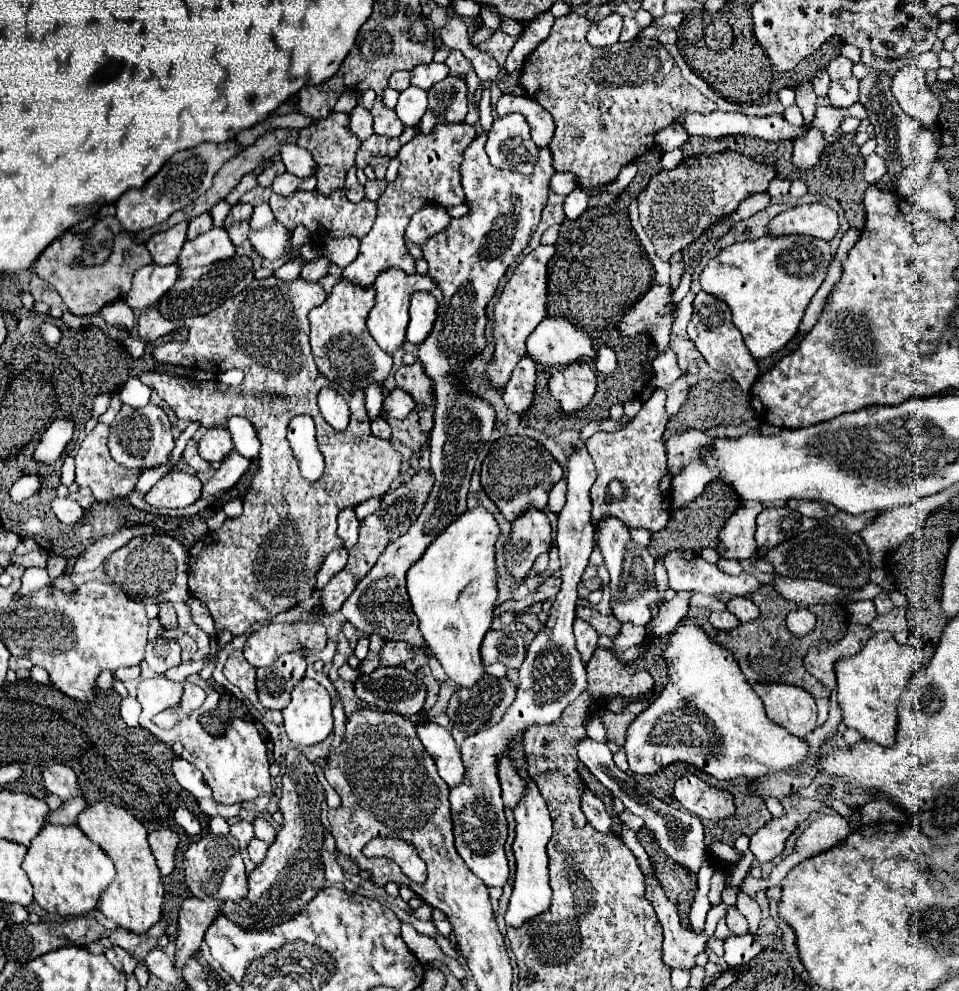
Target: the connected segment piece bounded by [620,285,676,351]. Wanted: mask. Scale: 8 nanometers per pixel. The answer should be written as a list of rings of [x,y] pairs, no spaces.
[[[654,285],[620,321],[622,335],[650,333],[656,337],[658,351],[664,351],[670,341],[676,305],[672,303],[674,289],[670,285]]]

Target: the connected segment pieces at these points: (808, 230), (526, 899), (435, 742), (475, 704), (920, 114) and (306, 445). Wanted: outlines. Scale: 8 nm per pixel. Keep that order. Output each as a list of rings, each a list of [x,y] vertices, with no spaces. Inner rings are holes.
[[[824,203],[796,205],[770,221],[770,235],[812,235],[824,241],[832,241],[838,233],[838,215]]]
[[[518,739],[512,745],[512,755],[510,755],[518,769],[520,775],[528,781],[528,789],[520,801],[520,805],[514,811],[516,817],[516,839],[514,839],[514,855],[516,855],[516,881],[514,881],[514,891],[510,897],[510,905],[508,911],[504,915],[506,925],[518,929],[524,921],[530,921],[532,917],[538,917],[540,913],[548,911],[550,907],[550,897],[552,897],[552,889],[548,885],[548,855],[546,855],[546,843],[552,837],[552,819],[548,815],[548,807],[546,801],[542,799],[536,783],[530,779],[528,771],[526,771],[526,757],[522,751],[522,739]]]
[[[428,723],[428,725],[416,725],[416,735],[420,737],[428,755],[432,755],[438,767],[438,775],[448,783],[448,787],[462,783],[464,765],[450,731],[446,731],[436,723]]]
[[[484,675],[482,681],[478,681],[472,687],[458,687],[450,699],[446,715],[450,717],[452,725],[460,729],[464,735],[474,735],[484,729],[494,727],[500,723],[504,711],[512,705],[516,697],[516,683],[506,675],[506,677],[494,677],[494,675]]]
[[[908,65],[900,69],[892,79],[892,93],[898,99],[904,113],[918,119],[924,127],[936,125],[940,101],[930,91],[926,83],[926,73],[920,67]]]
[[[298,415],[290,421],[288,441],[300,461],[300,471],[308,481],[316,481],[324,471],[324,457],[318,451],[314,421],[308,415]]]

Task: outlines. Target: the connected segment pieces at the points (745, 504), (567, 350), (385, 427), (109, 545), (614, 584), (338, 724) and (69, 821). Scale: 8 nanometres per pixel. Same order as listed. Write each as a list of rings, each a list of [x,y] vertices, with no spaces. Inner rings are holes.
[[[742,501],[742,505],[732,513],[732,517],[720,529],[720,545],[716,547],[720,557],[726,559],[750,559],[756,553],[756,517],[762,511],[758,501]]]
[[[546,317],[528,337],[528,355],[542,371],[594,357],[592,337],[566,317]]]
[[[382,417],[371,421],[371,430],[372,433],[374,433],[376,437],[380,437],[380,439],[386,439],[386,441],[392,439],[392,437],[390,437],[390,425],[388,425]]]
[[[134,525],[134,527],[122,527],[112,535],[104,535],[98,541],[94,541],[78,559],[74,565],[76,573],[86,573],[96,567],[100,567],[116,549],[124,547],[128,541],[132,541],[138,535],[152,535],[154,529],[150,525]]]
[[[604,517],[598,523],[596,531],[596,545],[602,549],[604,555],[604,565],[608,567],[610,573],[610,609],[612,615],[620,623],[632,623],[632,625],[648,625],[650,623],[650,607],[666,603],[674,597],[674,591],[668,589],[666,593],[656,591],[656,581],[654,581],[654,557],[650,555],[648,549],[632,553],[632,539],[628,535],[626,525],[616,519],[616,517]]]
[[[338,699],[337,703],[334,703],[332,710],[334,718],[334,741],[332,741],[332,749],[336,749],[342,741],[342,735],[344,735],[344,709],[342,709],[342,702]]]
[[[82,795],[72,799],[72,801],[62,801],[62,807],[58,807],[58,809],[48,813],[46,823],[52,823],[52,825],[74,825],[80,809],[84,809],[84,807],[86,807],[86,801],[84,801]]]

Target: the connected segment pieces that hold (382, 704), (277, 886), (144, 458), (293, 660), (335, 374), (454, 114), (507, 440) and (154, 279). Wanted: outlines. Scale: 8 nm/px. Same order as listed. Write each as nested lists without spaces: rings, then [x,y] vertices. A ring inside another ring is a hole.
[[[380,667],[370,675],[362,675],[354,685],[356,685],[356,697],[368,703],[368,707],[376,707],[380,711],[392,711],[400,715],[420,713],[428,693],[426,685],[404,667]]]
[[[290,749],[286,755],[286,769],[288,771],[282,777],[284,785],[280,799],[284,825],[278,831],[276,841],[268,847],[264,861],[250,873],[248,897],[242,901],[226,901],[222,905],[228,919],[248,929],[268,929],[294,917],[300,907],[316,897],[316,893],[324,887],[324,863],[320,855],[324,845],[324,825],[320,819],[324,793],[310,789],[310,785],[318,785],[318,779],[314,775],[314,765],[300,755],[300,751]]]
[[[148,403],[146,407],[140,407],[140,409],[122,405],[120,413],[114,417],[110,425],[108,449],[112,459],[128,469],[144,471],[144,469],[166,465],[174,449],[174,437],[172,437],[172,429],[166,413],[154,403]]]
[[[286,653],[272,667],[260,667],[256,681],[260,703],[266,709],[284,709],[294,685],[304,679],[306,667],[306,657],[298,653]]]
[[[342,279],[328,299],[310,311],[310,345],[318,371],[342,389],[366,389],[372,383],[382,383],[392,369],[392,355],[384,353],[366,329],[366,319],[374,305],[374,287],[358,287]]]
[[[446,77],[428,91],[428,109],[420,131],[428,133],[438,123],[460,123],[468,113],[468,87],[462,77]]]
[[[502,437],[490,445],[490,451],[480,469],[480,483],[486,495],[496,503],[506,521],[514,521],[526,509],[544,509],[548,505],[550,489],[562,479],[564,471],[558,461],[530,437]]]
[[[150,263],[138,269],[134,273],[132,289],[126,295],[126,305],[130,305],[132,309],[150,307],[176,283],[176,277],[178,277],[178,267],[174,263],[168,267]]]

